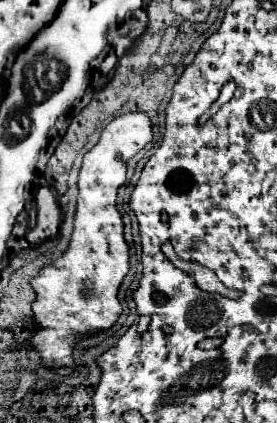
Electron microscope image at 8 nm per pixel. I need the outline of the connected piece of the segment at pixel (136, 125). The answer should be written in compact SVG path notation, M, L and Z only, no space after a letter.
M144 112L118 116L102 130L98 144L86 152L80 168L80 192L70 248L60 260L44 266L42 272L32 278L32 286L38 294L32 310L40 332L36 332L30 342L44 358L44 364L56 368L60 374L74 370L74 342L88 332L108 330L122 312L116 294L128 272L128 244L122 234L124 224L116 208L116 192L126 182L126 162L150 140L150 118Z

